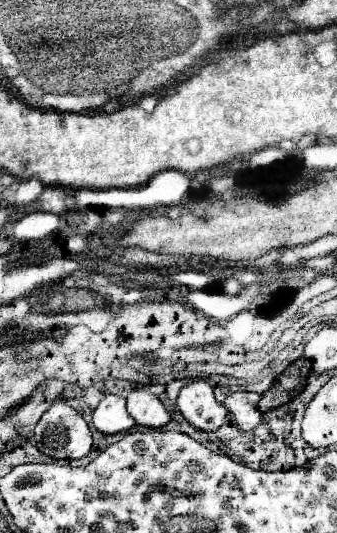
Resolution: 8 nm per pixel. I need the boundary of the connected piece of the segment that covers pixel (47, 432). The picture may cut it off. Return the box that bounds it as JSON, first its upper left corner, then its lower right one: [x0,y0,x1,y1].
[35,400,93,458]

